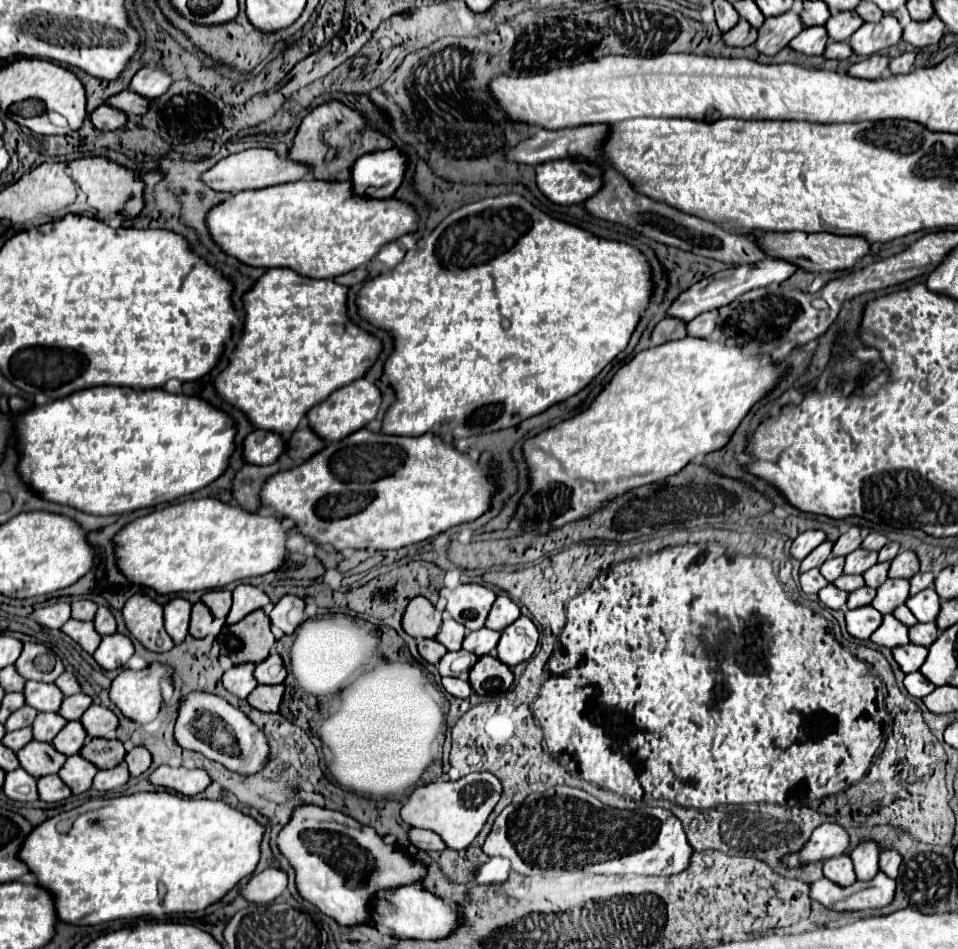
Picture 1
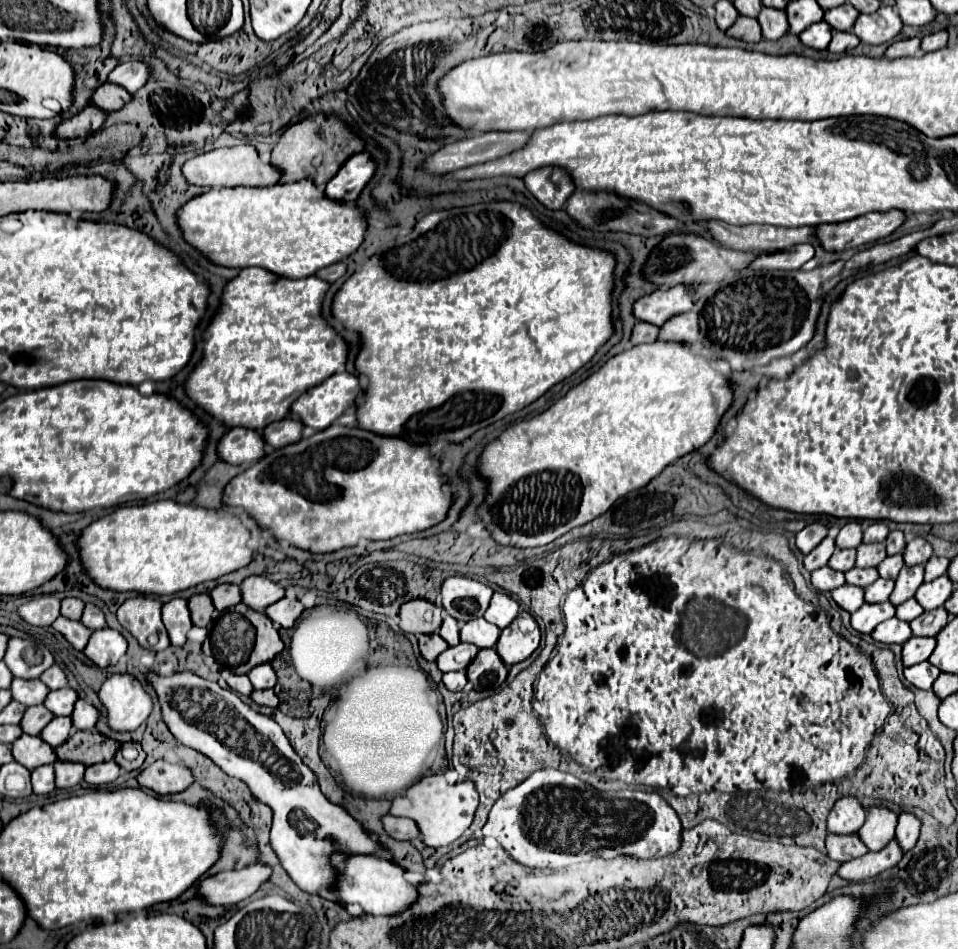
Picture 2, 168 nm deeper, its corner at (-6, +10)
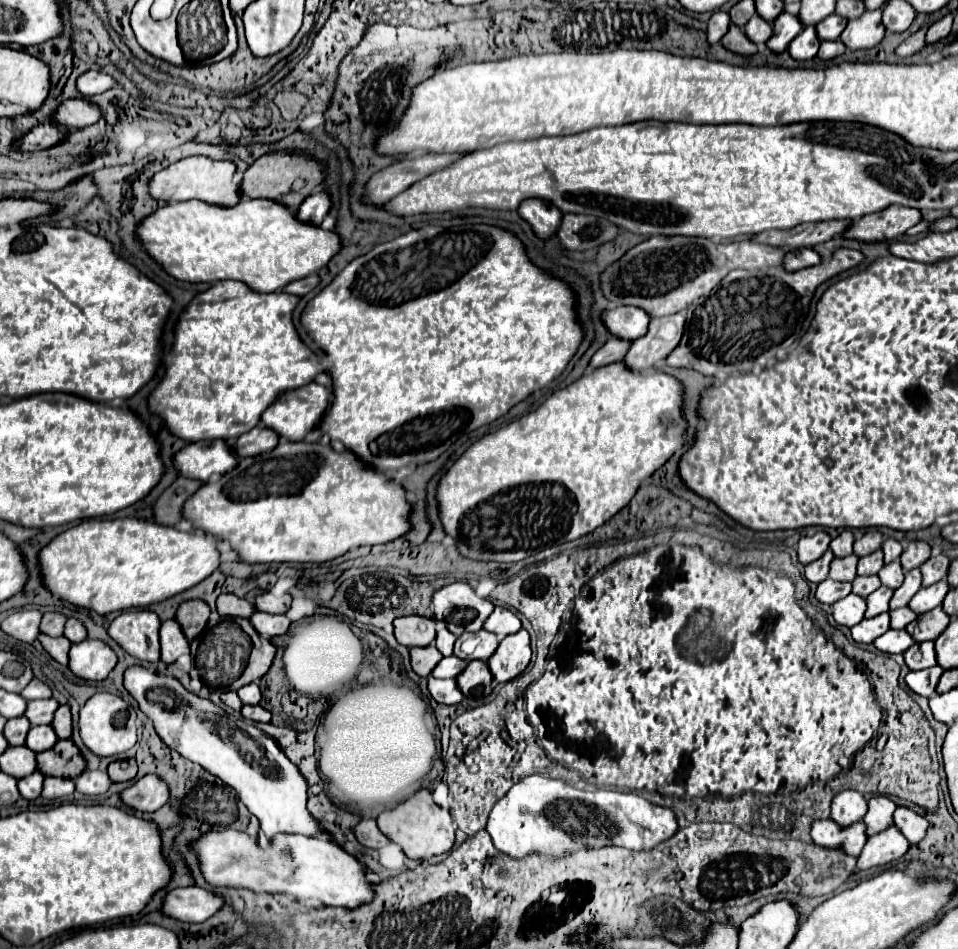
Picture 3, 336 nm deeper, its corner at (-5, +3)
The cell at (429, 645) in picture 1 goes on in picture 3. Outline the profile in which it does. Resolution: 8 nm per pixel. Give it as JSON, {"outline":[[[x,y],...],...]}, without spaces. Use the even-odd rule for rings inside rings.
{"outline":[[[434,644],[424,648],[410,648],[410,664],[418,676],[428,676],[440,660],[442,654]]]}

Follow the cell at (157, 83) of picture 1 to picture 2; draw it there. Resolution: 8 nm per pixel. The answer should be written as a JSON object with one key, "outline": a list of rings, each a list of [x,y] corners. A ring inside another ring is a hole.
{"outline":[[[129,61],[129,63],[119,63],[107,75],[107,83],[121,85],[129,93],[135,93],[137,89],[141,89],[147,83],[147,75],[149,75],[149,67],[145,63],[141,63],[141,61]]]}

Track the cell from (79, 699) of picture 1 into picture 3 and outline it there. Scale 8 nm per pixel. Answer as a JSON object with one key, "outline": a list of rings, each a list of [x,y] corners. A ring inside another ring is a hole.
{"outline":[[[54,698],[32,700],[32,702],[28,702],[26,718],[30,720],[32,726],[36,726],[36,724],[52,724],[56,710],[58,710],[58,700],[54,700]]]}

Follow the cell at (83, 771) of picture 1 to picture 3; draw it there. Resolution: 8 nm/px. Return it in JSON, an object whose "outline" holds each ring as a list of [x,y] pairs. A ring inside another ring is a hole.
{"outline":[[[46,778],[44,780],[44,790],[42,796],[52,800],[52,798],[62,798],[62,796],[70,796],[74,792],[74,782],[72,780],[62,780],[62,778]]]}

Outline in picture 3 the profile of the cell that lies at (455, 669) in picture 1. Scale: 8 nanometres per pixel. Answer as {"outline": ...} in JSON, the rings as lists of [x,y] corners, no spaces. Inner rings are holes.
{"outline":[[[448,656],[448,658],[442,658],[436,668],[432,670],[432,676],[434,678],[456,678],[464,668],[466,668],[466,660],[458,658],[458,656]]]}

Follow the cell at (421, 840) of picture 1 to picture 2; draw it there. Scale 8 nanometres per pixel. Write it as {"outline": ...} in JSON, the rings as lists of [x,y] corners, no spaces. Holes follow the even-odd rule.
{"outline":[[[385,815],[381,819],[383,819],[381,823],[383,823],[385,833],[397,841],[411,841],[411,839],[419,837],[419,831],[415,831],[415,823],[411,819],[391,817],[391,815]]]}

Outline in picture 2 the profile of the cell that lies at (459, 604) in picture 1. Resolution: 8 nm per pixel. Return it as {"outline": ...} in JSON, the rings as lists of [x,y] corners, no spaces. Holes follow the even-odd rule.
{"outline":[[[447,577],[441,587],[443,609],[457,619],[459,623],[467,623],[471,619],[483,617],[489,607],[489,599],[493,589],[469,577]]]}

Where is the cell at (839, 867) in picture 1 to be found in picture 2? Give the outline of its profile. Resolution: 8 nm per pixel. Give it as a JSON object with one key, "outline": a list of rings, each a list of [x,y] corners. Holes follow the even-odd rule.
{"outline":[[[829,833],[825,837],[825,845],[827,845],[827,855],[831,859],[839,861],[839,863],[851,861],[851,859],[861,857],[863,853],[869,851],[863,845],[863,841],[861,841],[861,837],[857,833],[851,833],[851,835],[833,835],[833,833]]]}

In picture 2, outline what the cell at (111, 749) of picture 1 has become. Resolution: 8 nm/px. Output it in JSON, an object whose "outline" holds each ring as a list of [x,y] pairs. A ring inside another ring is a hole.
{"outline":[[[75,731],[63,745],[55,749],[55,753],[59,761],[95,765],[113,759],[117,749],[117,741],[107,739],[97,731]]]}

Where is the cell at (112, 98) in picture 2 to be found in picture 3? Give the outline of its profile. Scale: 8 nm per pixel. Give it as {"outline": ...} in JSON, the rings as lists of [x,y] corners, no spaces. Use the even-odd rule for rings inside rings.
{"outline":[[[74,98],[74,100],[62,102],[52,122],[66,130],[80,130],[96,124],[100,118],[102,118],[102,112],[94,102],[86,98]]]}

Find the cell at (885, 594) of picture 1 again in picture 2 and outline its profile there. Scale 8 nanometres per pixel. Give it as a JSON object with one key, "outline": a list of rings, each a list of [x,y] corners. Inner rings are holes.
{"outline":[[[923,565],[903,567],[897,581],[895,581],[895,589],[889,595],[889,603],[893,603],[897,607],[899,603],[911,599],[921,583],[923,583]]]}

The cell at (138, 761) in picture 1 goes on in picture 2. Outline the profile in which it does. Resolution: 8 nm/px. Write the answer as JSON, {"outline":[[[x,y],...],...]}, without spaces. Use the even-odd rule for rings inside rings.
{"outline":[[[117,751],[117,755],[115,755],[115,763],[117,763],[121,769],[125,769],[125,771],[135,771],[135,769],[139,769],[143,761],[145,761],[145,753],[139,753],[139,757],[137,757],[135,761],[125,761],[119,751]]]}

